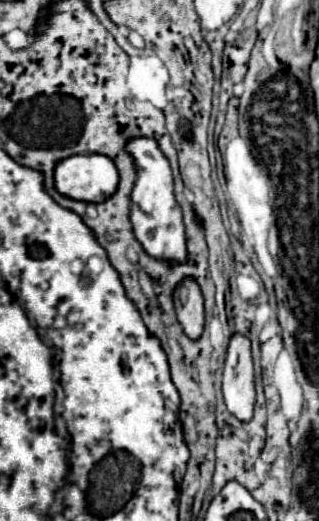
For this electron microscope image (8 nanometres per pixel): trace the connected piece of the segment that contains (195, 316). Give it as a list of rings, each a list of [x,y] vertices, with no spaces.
[[[184,279],[174,291],[174,307],[184,333],[190,339],[198,339],[204,331],[204,299],[194,279]]]

